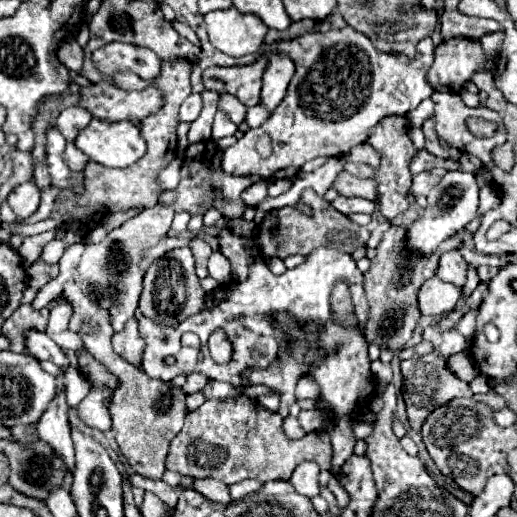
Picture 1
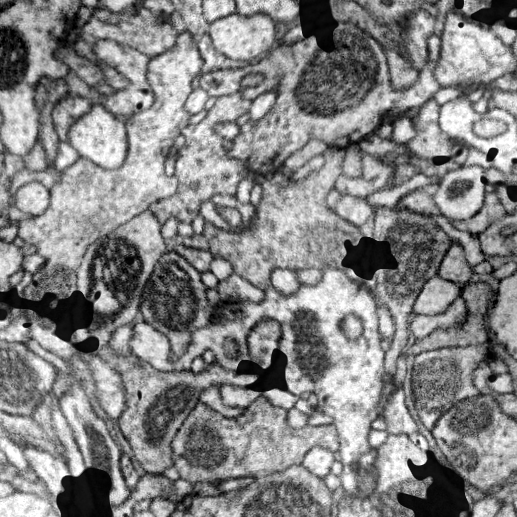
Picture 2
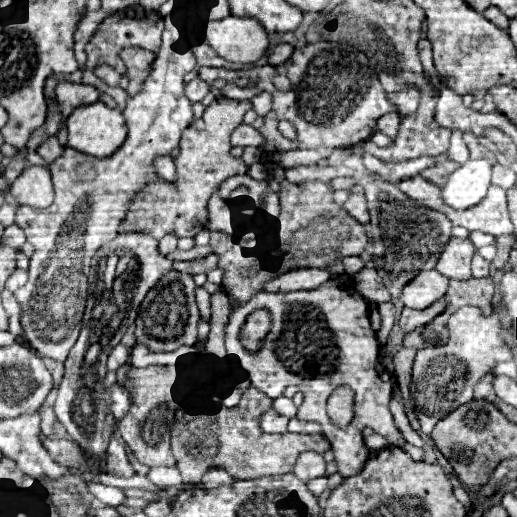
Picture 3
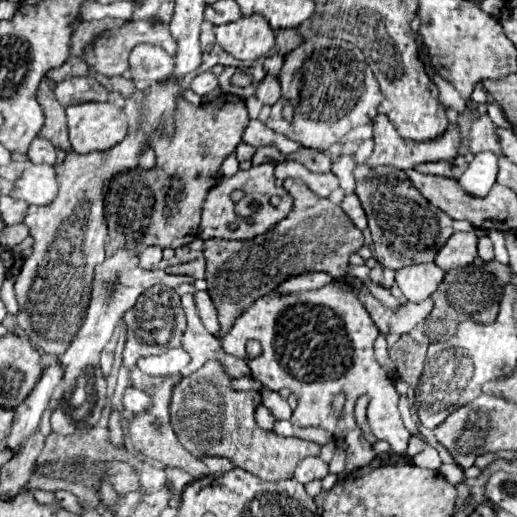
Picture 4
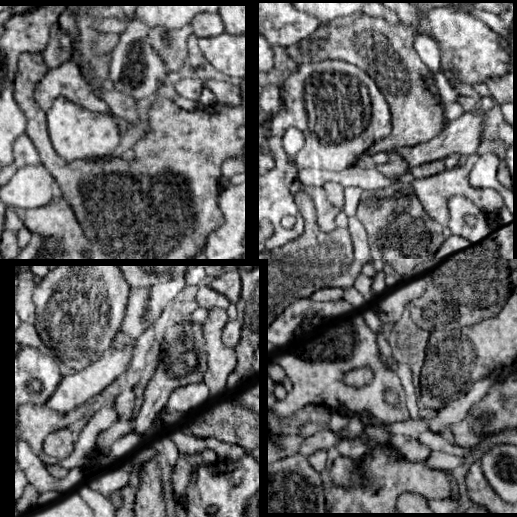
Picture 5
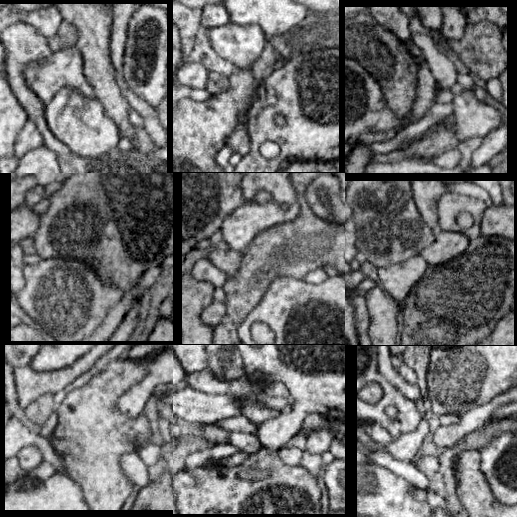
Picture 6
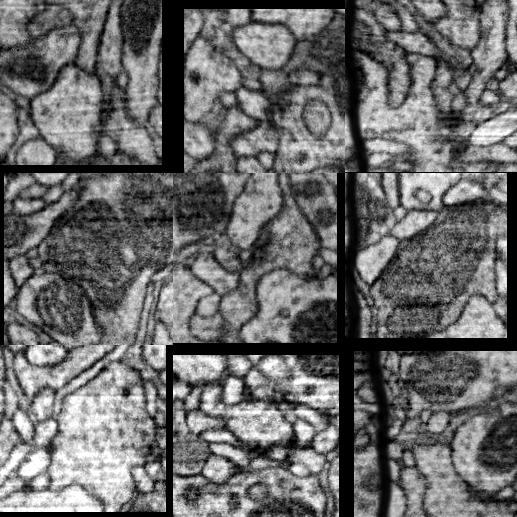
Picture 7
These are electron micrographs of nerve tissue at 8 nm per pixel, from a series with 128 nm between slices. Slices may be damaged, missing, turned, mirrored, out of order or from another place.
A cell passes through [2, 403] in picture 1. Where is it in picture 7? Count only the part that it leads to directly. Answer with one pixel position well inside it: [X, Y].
[26, 342]

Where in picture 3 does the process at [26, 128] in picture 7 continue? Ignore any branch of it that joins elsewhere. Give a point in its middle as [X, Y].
[53, 149]

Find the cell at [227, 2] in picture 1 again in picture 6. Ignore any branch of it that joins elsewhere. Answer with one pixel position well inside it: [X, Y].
[215, 15]

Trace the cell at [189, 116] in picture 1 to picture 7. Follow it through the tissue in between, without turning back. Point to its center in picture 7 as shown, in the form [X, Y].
[208, 71]

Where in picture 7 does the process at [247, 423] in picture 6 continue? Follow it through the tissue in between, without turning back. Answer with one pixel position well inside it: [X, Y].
[199, 423]

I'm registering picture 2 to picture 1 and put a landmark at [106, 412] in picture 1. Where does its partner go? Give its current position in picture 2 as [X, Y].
[109, 406]

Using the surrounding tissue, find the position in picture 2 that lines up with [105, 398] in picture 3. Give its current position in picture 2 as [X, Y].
[107, 391]

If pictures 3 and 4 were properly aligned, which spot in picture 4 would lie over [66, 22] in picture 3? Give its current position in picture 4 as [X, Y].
[66, 24]

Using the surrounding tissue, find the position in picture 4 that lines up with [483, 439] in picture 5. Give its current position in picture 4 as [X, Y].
[478, 447]

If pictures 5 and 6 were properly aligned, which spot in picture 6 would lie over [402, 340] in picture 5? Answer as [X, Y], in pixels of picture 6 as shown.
[412, 357]

